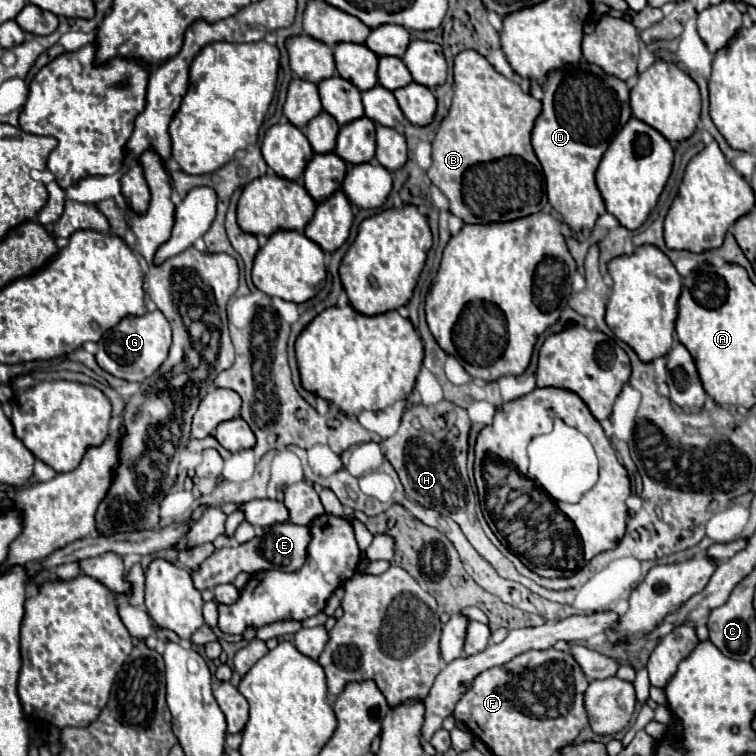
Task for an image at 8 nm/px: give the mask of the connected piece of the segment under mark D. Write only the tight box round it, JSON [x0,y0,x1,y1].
[531,61,631,231]

